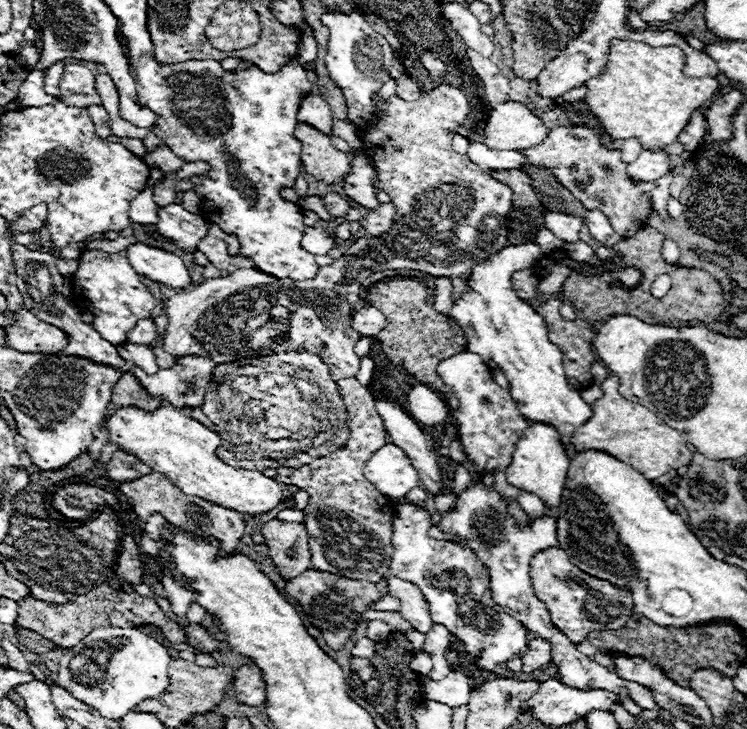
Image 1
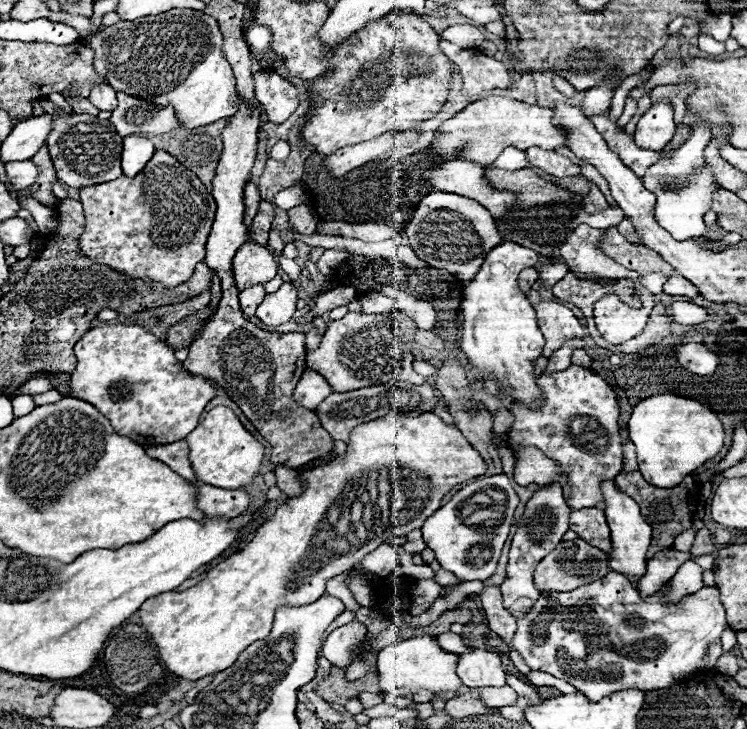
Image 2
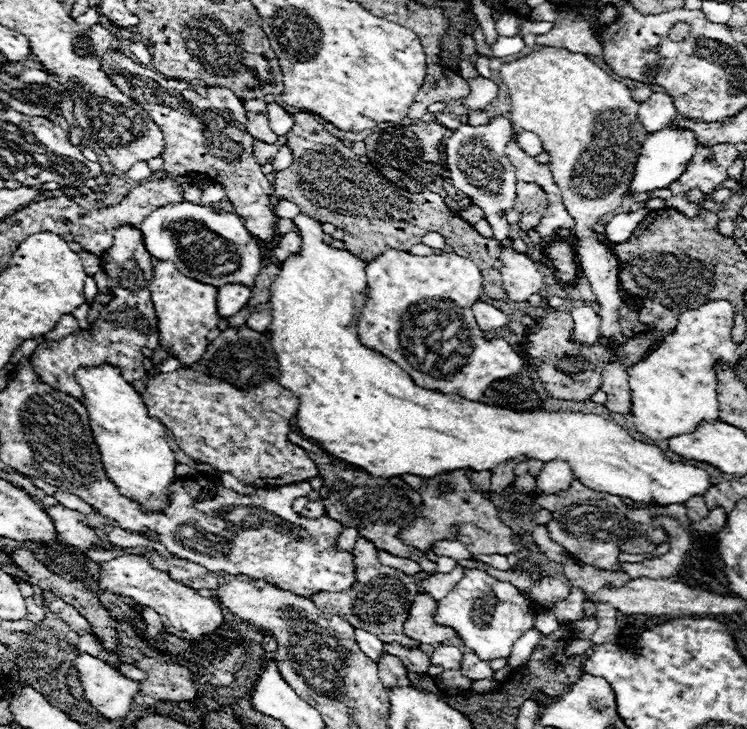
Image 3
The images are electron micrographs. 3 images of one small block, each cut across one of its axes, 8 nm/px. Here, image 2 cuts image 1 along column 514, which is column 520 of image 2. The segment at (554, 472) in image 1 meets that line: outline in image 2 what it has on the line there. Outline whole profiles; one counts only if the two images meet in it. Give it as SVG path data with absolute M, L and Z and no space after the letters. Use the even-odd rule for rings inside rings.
M526 446L514 452L514 480L520 486L538 484L542 488L556 482L562 486L566 498L570 494L566 476L560 474L554 462L548 456L544 456L542 450L536 450L534 446Z

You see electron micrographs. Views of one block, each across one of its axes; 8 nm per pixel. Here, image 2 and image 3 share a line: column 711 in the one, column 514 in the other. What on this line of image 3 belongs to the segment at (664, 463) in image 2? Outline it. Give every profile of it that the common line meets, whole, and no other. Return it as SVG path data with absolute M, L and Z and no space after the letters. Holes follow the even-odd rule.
M304 214L296 218L302 236L302 252L282 264L280 278L272 284L272 326L268 326L268 330L272 330L272 346L280 366L278 382L300 398L296 416L298 428L306 438L324 446L328 454L360 466L378 478L394 478L402 474L432 478L434 474L462 468L484 472L520 456L540 462L564 460L574 478L594 492L630 498L642 504L656 502L658 506L684 504L692 496L704 496L710 490L712 484L706 470L672 462L658 446L634 440L624 428L598 414L570 410L516 412L416 386L408 372L396 366L396 362L372 352L358 340L358 320L364 306L362 292L366 288L366 262L348 250L336 250L324 244L320 238L320 224L314 220L308 224L308 220L310 218Z

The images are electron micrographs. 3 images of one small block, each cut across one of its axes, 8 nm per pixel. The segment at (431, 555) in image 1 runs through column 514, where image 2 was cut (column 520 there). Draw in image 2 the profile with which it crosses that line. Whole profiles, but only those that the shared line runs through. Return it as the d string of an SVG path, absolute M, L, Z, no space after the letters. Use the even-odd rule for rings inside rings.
M610 572L602 580L580 586L572 592L542 592L534 608L518 620L512 646L532 670L562 678L576 686L578 692L582 692L590 702L596 702L618 690L636 688L646 692L660 686L674 686L676 682L690 678L702 668L702 658L708 644L712 640L720 640L720 634L726 628L728 624L718 588L704 586L696 594L682 598L678 604L664 606L660 604L658 594L648 600L640 600L638 590L632 588L624 574Z

